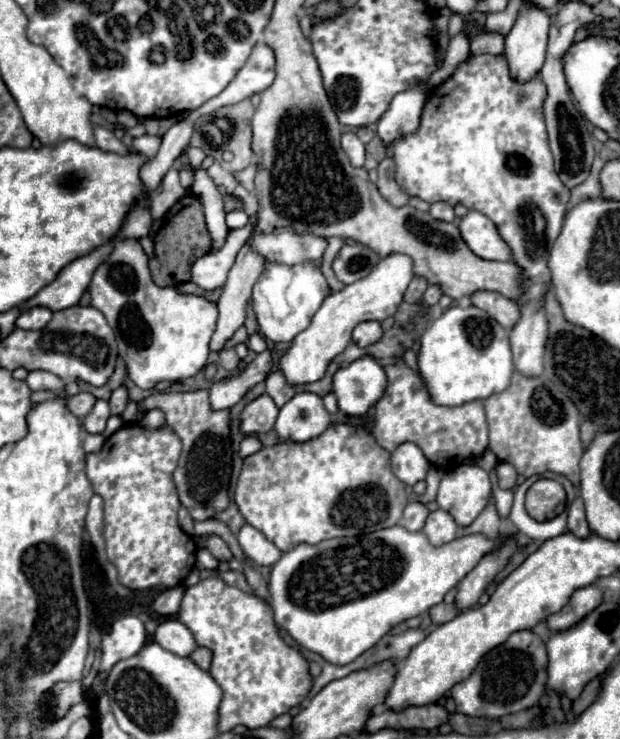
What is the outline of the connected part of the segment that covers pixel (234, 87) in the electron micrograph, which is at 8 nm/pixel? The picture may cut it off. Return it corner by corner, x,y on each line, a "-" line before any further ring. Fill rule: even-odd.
256,45
256,49
252,49
252,55
248,57
246,65
234,77
234,81
218,97
214,97
212,101
206,101
200,109
192,111
190,117
198,119
200,115
214,113
218,107
238,103
246,97
252,97
254,93
262,93
272,81
274,81
272,49
268,49
268,45

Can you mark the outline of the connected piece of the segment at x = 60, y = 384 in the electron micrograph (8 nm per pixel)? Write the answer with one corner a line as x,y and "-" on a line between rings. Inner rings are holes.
30,371
26,377
26,383
32,391
60,391
64,389
64,381
48,371

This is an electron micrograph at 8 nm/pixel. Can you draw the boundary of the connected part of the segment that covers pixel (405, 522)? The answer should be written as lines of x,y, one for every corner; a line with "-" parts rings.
410,503
404,509
404,515
400,519
400,525
404,529
408,529
408,531
422,531
426,517
428,517
428,509
426,509
424,503

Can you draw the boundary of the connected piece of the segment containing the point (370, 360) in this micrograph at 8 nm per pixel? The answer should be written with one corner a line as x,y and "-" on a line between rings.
360,357
334,373
332,393
344,415
362,417
382,397
386,373
374,357

